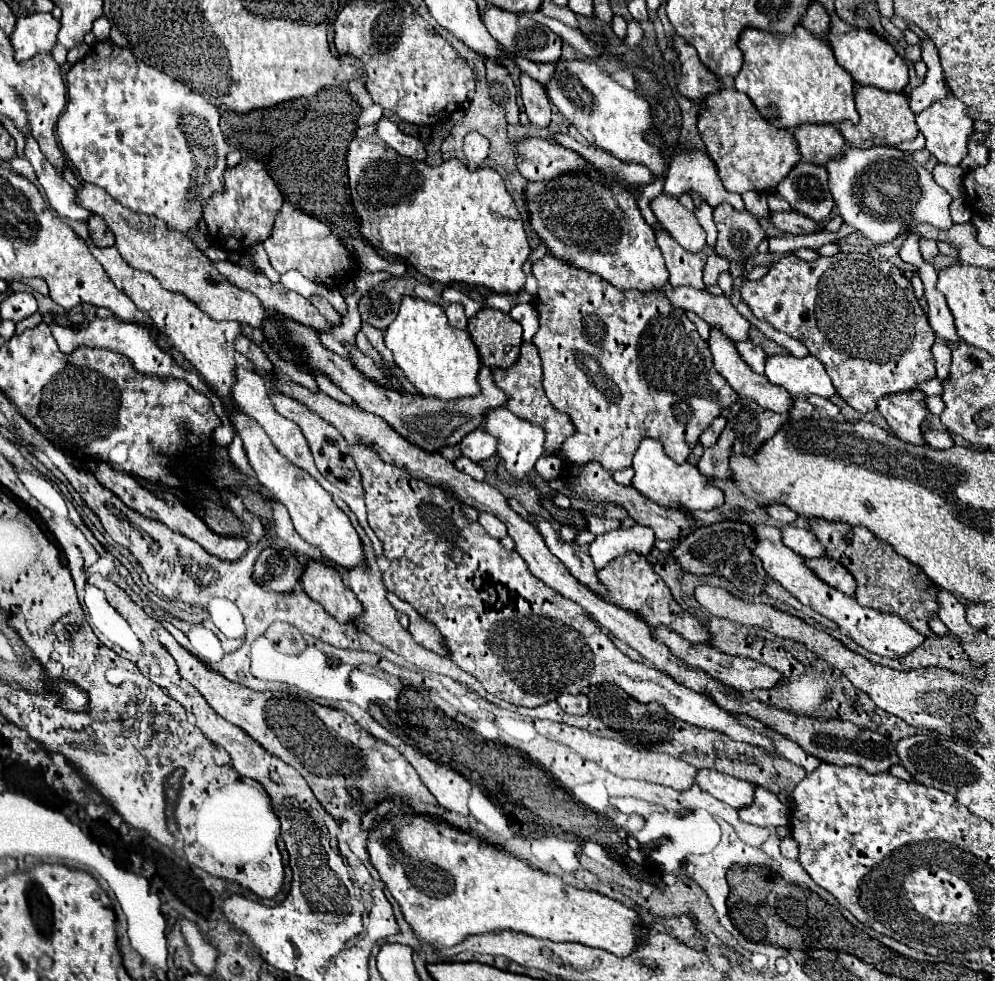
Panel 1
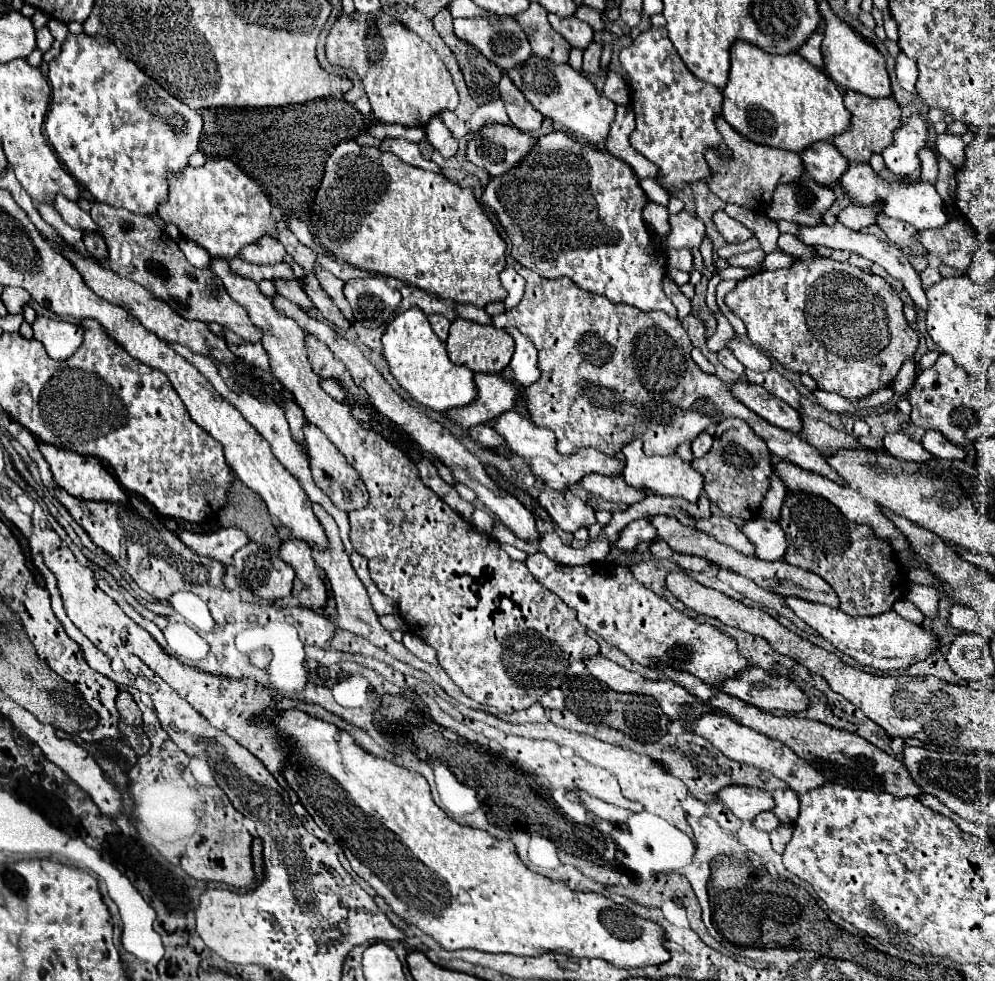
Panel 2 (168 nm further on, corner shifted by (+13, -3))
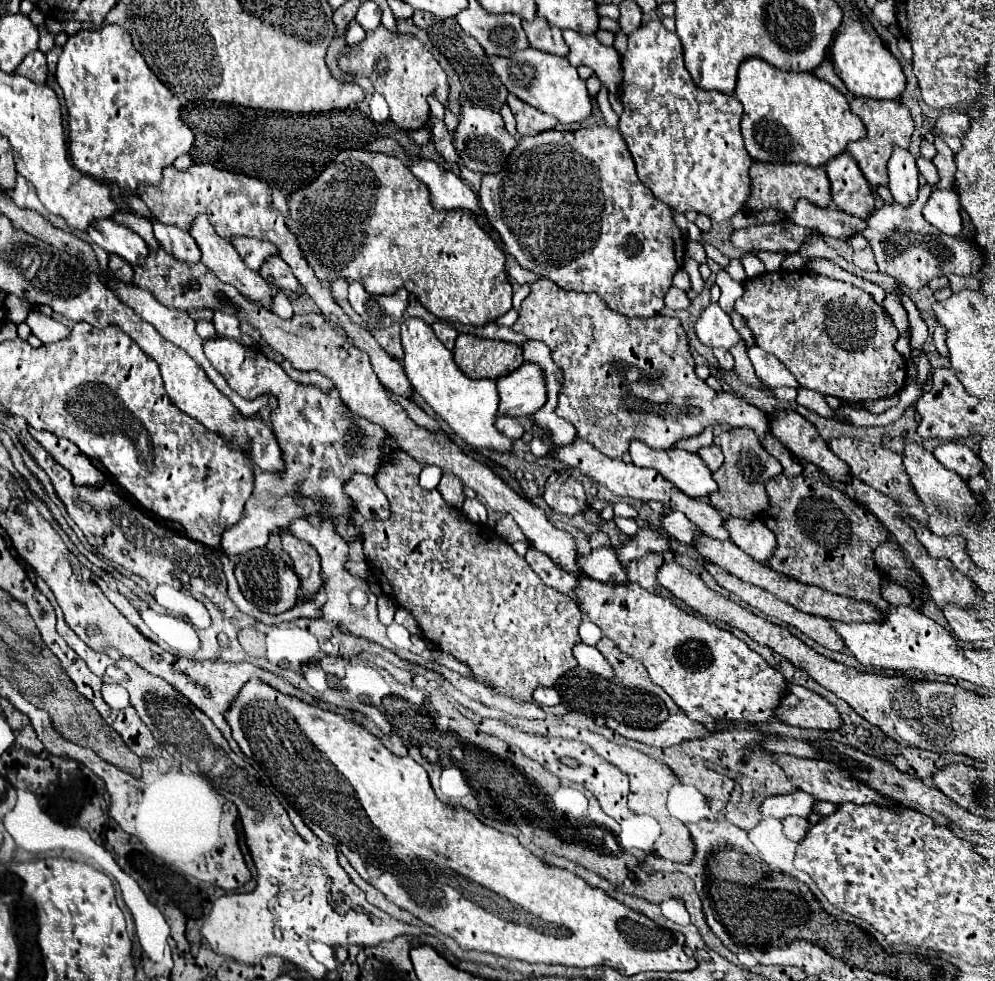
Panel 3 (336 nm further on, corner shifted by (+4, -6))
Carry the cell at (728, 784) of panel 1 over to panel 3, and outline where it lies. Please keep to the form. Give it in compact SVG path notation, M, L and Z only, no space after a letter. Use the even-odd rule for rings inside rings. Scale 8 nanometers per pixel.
M796 790L792 794L784 796L770 796L764 798L764 804L760 804L762 816L772 816L772 818L786 818L786 816L810 816L810 810L814 806L814 798L802 790Z

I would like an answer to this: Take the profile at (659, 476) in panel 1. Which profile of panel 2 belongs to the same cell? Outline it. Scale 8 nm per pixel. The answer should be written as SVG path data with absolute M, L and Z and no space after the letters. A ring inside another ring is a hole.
M633 439L631 443L627 443L623 447L623 455L625 455L625 461L627 461L623 479L625 479L627 485L647 489L647 491L651 491L655 495L683 497L689 503L695 503L699 499L701 489L703 489L703 475L699 471L695 471L691 467L691 463L679 459L677 455L669 455L669 457L655 455L655 457L649 457L649 455L643 453L643 443L639 439Z

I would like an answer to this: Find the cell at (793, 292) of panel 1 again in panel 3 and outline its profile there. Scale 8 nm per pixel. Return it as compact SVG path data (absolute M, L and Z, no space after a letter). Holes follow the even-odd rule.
M804 270L764 272L744 282L744 294L736 300L734 308L748 320L756 344L774 354L794 374L802 388L830 394L844 402L860 402L866 398L876 400L894 396L906 386L906 360L894 348L898 330L892 316L876 304L868 292L854 284L816 276Z

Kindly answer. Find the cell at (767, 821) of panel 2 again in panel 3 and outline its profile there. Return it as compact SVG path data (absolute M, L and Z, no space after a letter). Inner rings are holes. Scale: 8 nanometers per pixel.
M784 818L782 820L782 826L784 826L784 834L794 840L794 842L800 842L804 836L806 836L806 828L808 828L808 820L806 818Z

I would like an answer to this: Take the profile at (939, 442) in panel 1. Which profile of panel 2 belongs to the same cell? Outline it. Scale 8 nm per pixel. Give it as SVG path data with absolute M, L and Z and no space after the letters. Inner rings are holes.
M927 431L927 435L923 437L923 447L937 459L955 459L955 461L963 461L967 457L965 449L959 445L953 445L951 441L947 441L941 433L935 431Z

